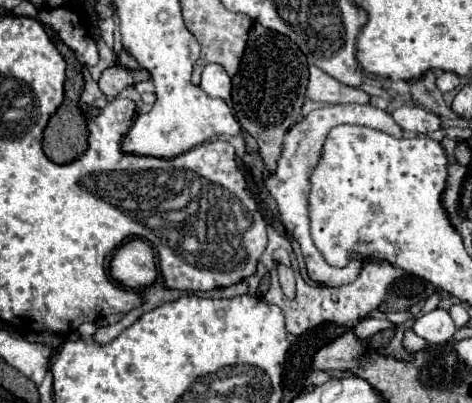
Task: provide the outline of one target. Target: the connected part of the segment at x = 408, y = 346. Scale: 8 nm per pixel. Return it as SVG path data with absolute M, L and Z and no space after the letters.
M406 329L406 331L404 331L402 343L404 343L404 349L406 349L408 353L418 353L418 351L428 349L428 343L426 343L424 339L420 339L412 329Z

